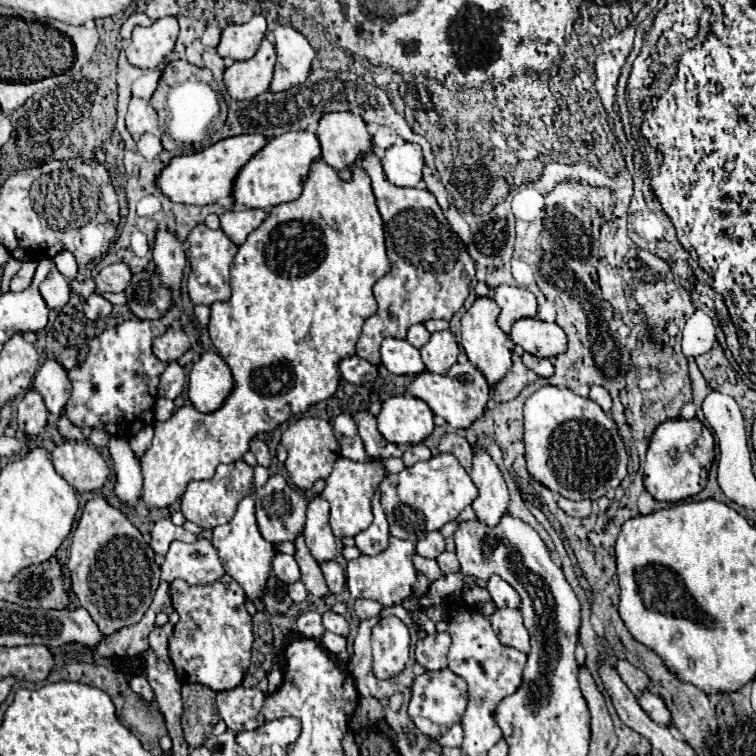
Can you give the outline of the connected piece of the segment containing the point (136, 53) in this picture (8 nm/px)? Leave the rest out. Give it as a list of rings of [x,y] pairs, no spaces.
[[[162,17],[150,27],[134,27],[126,57],[134,67],[154,69],[174,49],[180,25],[176,17]]]

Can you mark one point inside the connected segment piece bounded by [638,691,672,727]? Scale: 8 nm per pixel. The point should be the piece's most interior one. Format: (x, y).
(653, 705)

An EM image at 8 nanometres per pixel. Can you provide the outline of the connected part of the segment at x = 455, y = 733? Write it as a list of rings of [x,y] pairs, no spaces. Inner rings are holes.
[[[456,723],[438,743],[442,747],[460,747],[463,742],[463,729],[460,723]]]

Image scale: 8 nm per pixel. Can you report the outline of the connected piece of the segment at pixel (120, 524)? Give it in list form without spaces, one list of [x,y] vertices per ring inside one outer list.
[[[102,495],[92,497],[82,511],[82,517],[72,533],[68,569],[72,577],[72,589],[80,599],[80,605],[90,613],[94,623],[98,625],[102,635],[112,635],[116,629],[124,625],[134,625],[146,613],[148,605],[152,603],[154,591],[160,583],[160,567],[154,561],[152,547],[144,541],[142,533],[130,523],[122,509],[112,507]]]

